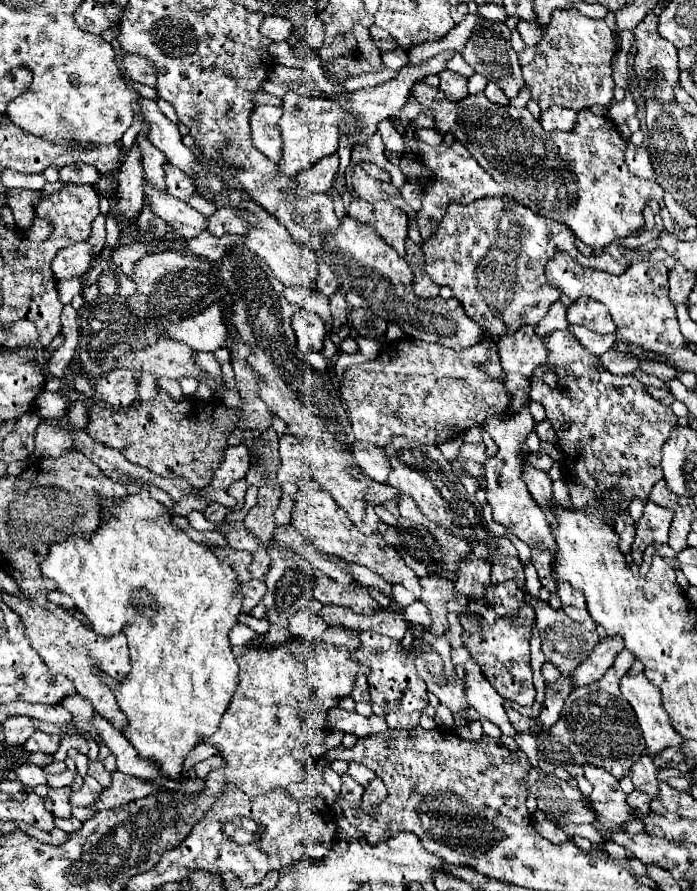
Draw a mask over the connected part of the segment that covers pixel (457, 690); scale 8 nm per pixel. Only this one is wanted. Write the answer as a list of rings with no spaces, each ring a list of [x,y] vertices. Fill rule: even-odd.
[[[422,632],[414,640],[416,668],[420,678],[426,682],[428,692],[432,692],[452,712],[460,712],[468,708],[468,702],[464,698],[464,682],[456,676],[450,662],[450,650],[446,636]]]

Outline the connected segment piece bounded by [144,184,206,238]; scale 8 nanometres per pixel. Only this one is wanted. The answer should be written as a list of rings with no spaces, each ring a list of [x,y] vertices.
[[[146,184],[144,196],[148,200],[148,208],[166,224],[170,224],[178,236],[192,238],[206,230],[206,218],[190,208],[184,200],[170,196],[166,190],[158,190],[152,184]]]

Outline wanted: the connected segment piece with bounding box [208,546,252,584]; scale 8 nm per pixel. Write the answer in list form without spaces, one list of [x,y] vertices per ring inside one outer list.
[[[208,546],[208,548],[216,554],[216,558],[220,562],[224,562],[224,564],[228,564],[228,566],[232,566],[236,570],[238,584],[252,580],[250,572],[248,572],[248,566],[250,566],[250,560],[252,560],[250,552],[240,552],[240,550],[234,550],[230,546],[224,546],[224,548],[222,546]]]

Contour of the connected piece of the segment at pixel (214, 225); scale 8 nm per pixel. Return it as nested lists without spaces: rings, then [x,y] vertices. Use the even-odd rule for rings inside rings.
[[[220,206],[208,218],[208,232],[214,234],[214,236],[244,234],[246,232],[246,222],[242,220],[242,214],[234,212],[230,206]]]

